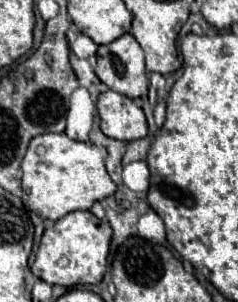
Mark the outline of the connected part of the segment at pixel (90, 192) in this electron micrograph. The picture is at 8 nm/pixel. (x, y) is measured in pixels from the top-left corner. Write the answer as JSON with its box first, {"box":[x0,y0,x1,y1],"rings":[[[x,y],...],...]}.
{"box":[28,133,116,220],"rings":[[[46,133],[31,140],[28,152],[36,152],[38,166],[28,190],[28,206],[40,218],[60,220],[74,210],[90,210],[94,202],[114,194],[116,184],[106,172],[106,150],[90,142],[70,140],[66,134]]]}

